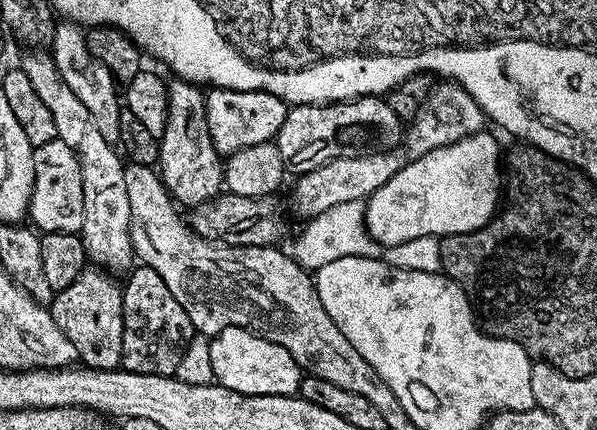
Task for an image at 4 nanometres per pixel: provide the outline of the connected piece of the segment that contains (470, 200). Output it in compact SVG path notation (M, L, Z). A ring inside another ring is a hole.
M476 132L448 146L430 150L430 154L410 161L390 182L374 190L362 208L362 224L367 235L369 232L378 243L391 246L422 236L443 238L466 234L489 224L502 200L502 148L500 152L500 144L490 132Z

